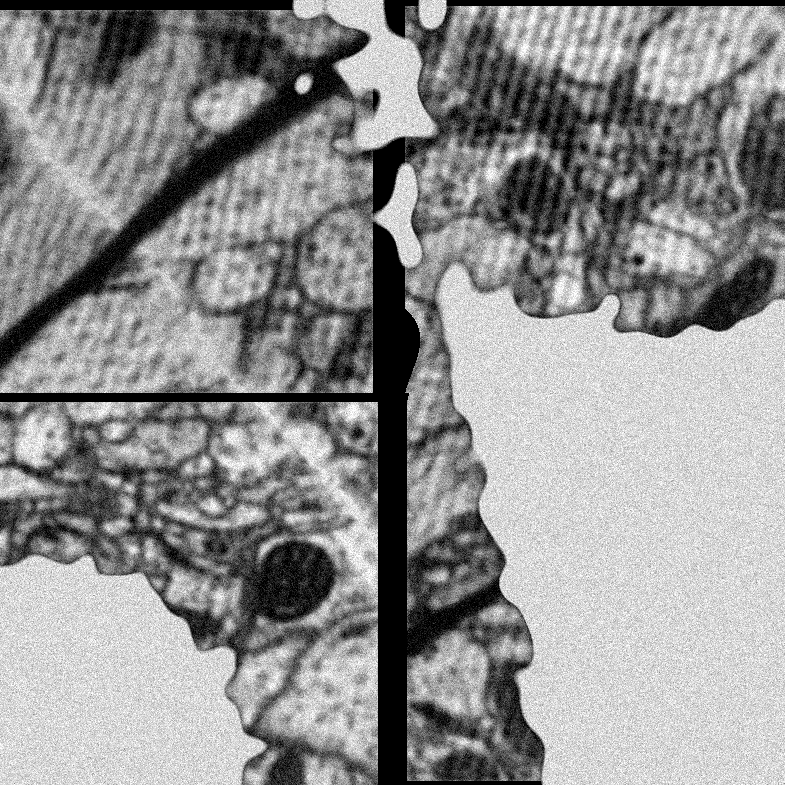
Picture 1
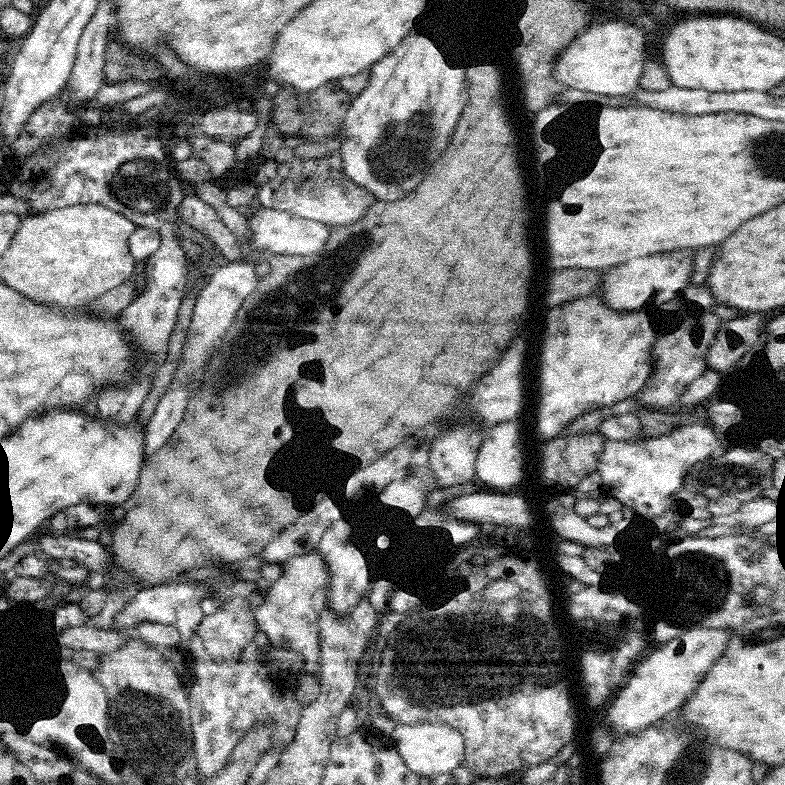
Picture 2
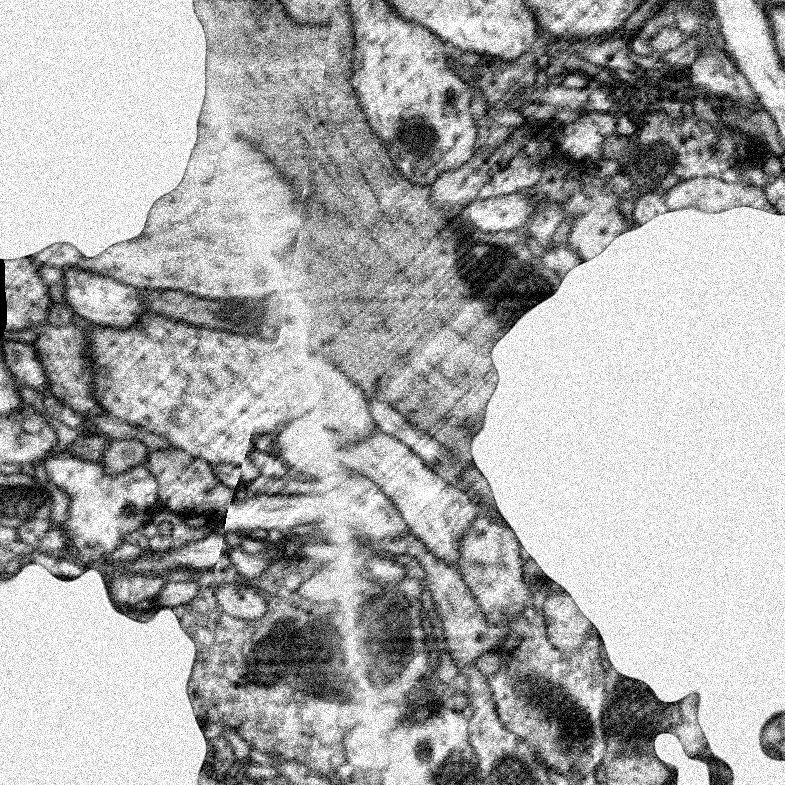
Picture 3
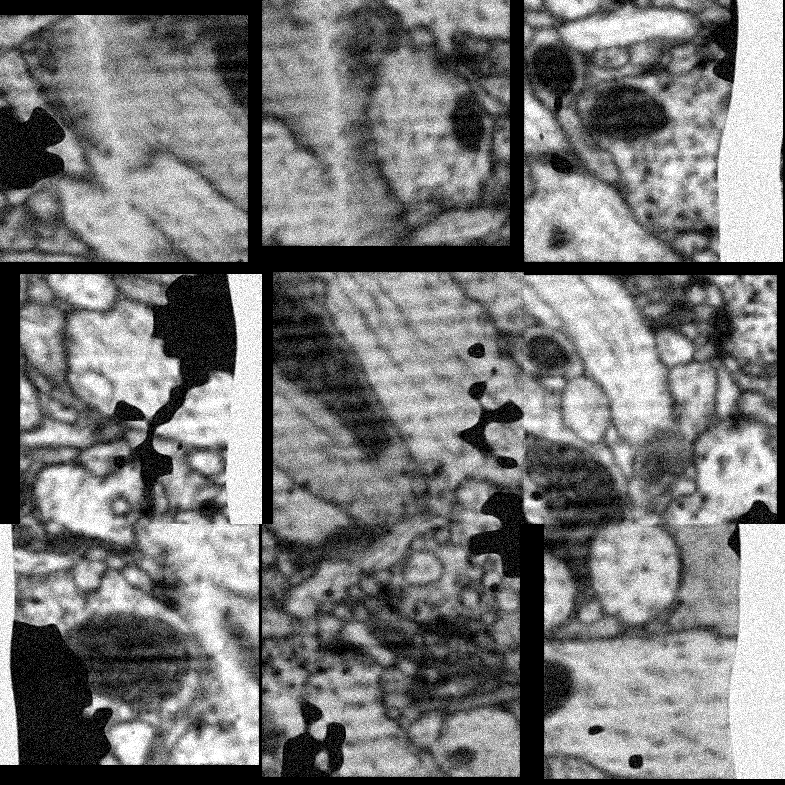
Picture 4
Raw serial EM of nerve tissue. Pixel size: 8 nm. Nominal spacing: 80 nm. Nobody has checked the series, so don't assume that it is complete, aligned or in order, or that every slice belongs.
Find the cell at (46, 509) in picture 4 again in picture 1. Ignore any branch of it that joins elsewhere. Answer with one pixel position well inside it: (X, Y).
(242, 455)

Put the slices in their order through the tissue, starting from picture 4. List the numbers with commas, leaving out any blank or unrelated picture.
4, 3, 2, 1

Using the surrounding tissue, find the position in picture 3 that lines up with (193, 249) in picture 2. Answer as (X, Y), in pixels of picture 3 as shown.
(605, 224)

